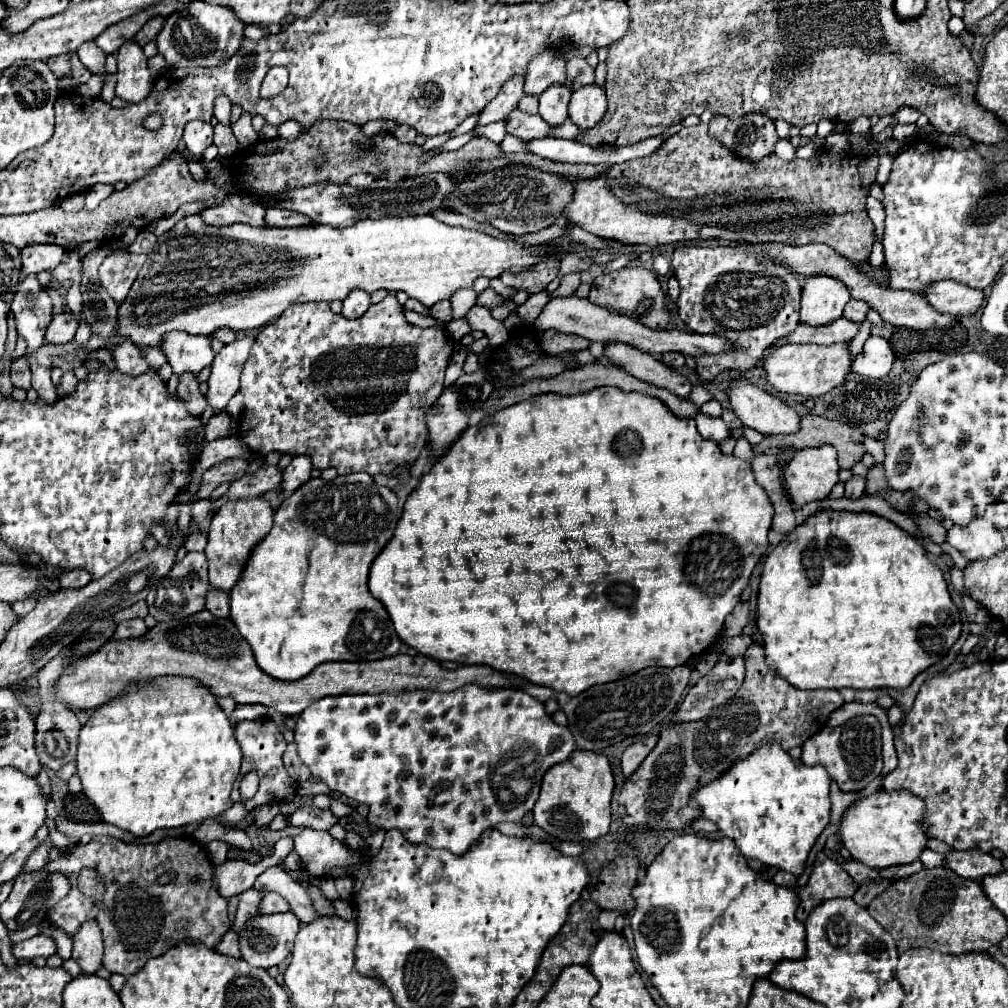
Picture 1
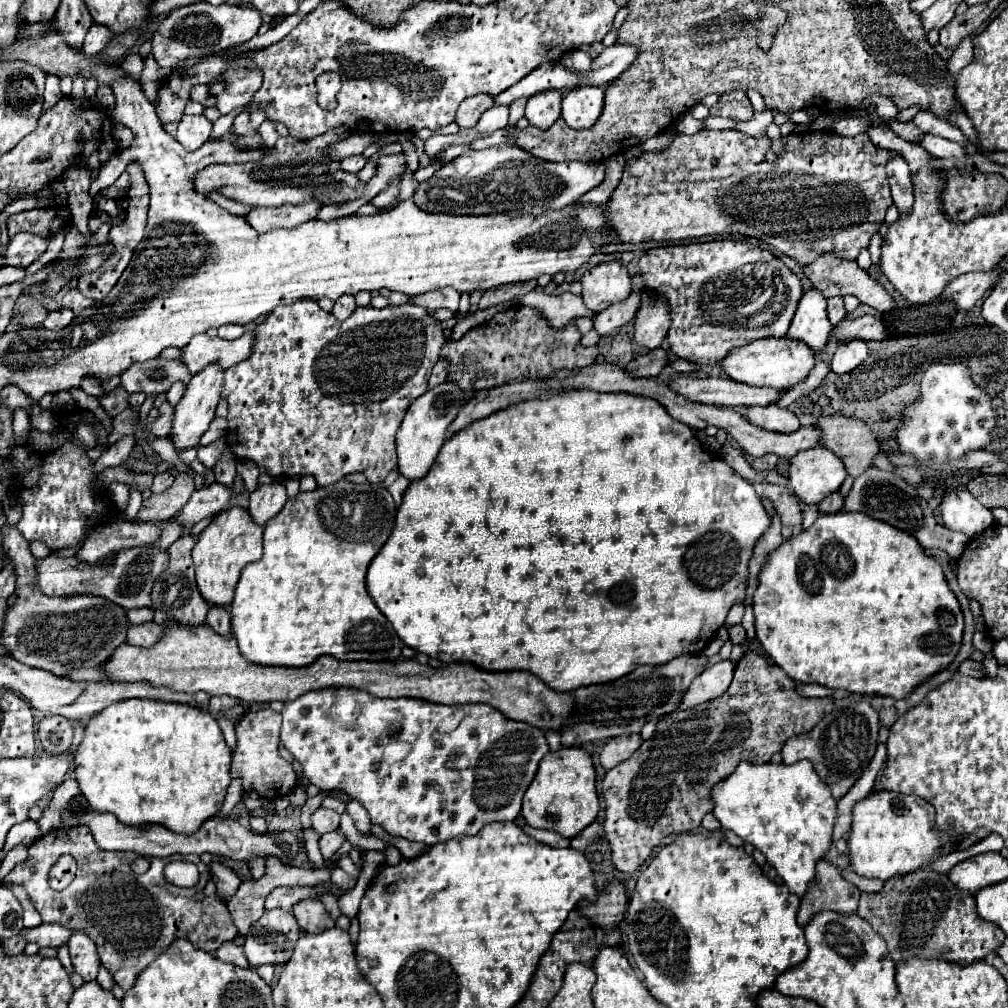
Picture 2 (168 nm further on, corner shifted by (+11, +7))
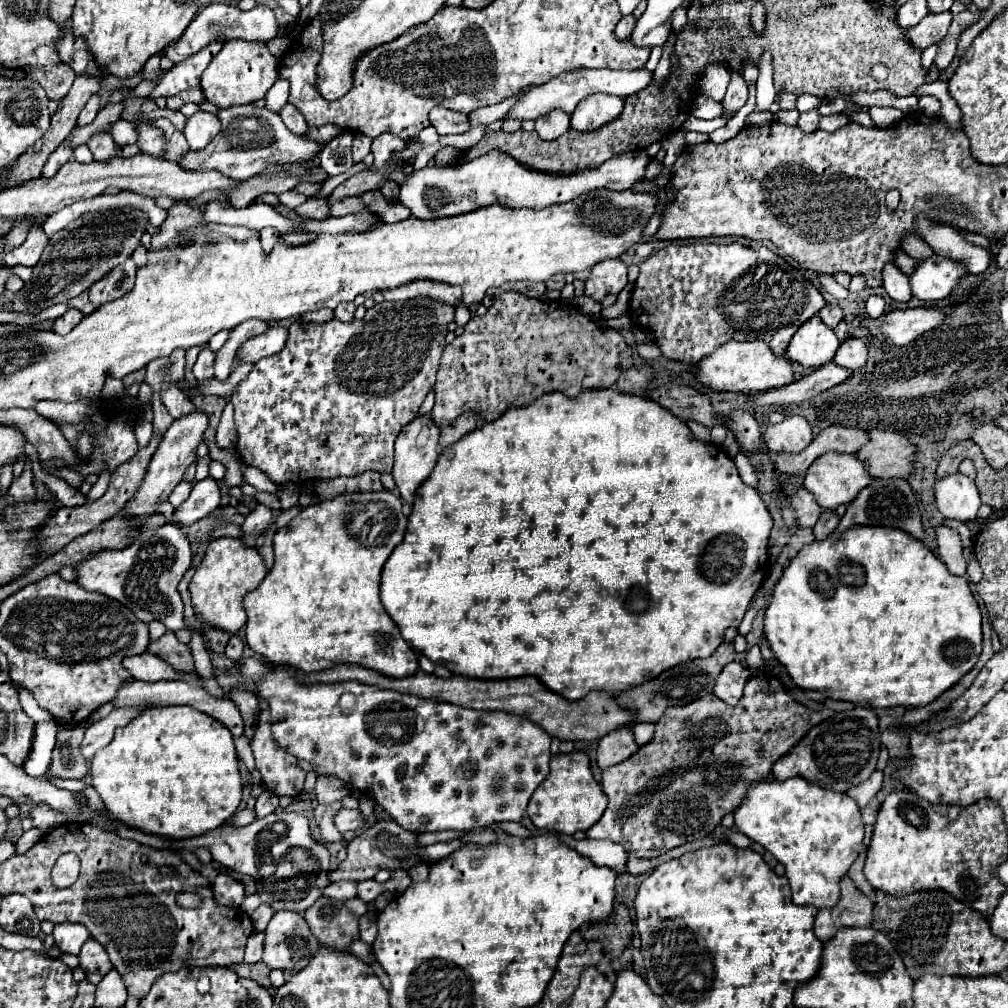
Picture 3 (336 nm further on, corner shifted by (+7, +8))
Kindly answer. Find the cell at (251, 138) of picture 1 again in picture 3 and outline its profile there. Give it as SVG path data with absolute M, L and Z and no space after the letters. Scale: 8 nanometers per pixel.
M232 39L224 43L222 51L210 61L206 71L202 73L200 85L206 99L220 109L226 109L230 105L240 105L240 103L254 103L262 99L278 79L276 65L278 59L268 51L264 43L248 43L248 41Z

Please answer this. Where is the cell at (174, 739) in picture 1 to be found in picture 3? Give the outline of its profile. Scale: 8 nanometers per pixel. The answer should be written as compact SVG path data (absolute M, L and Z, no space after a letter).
M184 705L152 707L124 729L118 729L112 743L94 755L90 771L94 789L118 821L142 833L168 837L174 841L200 837L224 825L242 801L238 755L230 731L210 715Z

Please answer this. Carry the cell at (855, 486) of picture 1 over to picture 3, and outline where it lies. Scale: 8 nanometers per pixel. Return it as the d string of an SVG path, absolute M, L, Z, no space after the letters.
M826 509L826 511L824 511L824 515L820 517L820 521L818 521L818 523L816 523L816 527L814 527L814 537L816 537L816 541L826 539L826 537L836 529L838 521L840 521L840 519L838 519L836 511Z

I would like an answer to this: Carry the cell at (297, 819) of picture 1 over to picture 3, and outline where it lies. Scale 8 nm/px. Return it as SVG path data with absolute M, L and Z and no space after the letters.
M340 809L340 813L334 817L334 823L338 827L340 833L344 831L358 831L364 827L364 817L358 809L350 811L350 809Z

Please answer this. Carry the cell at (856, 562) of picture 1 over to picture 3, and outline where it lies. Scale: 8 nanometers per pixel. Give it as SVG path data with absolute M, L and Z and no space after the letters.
M852 527L852 529L850 529L848 533L844 533L842 537L826 537L824 541L816 541L816 543L812 543L810 547L804 547L804 549L798 553L798 557L794 557L794 559L790 561L790 565L784 569L780 581L776 583L774 593L772 593L772 601L770 601L770 605L768 605L766 613L764 613L764 635L766 635L766 639L768 639L768 643L770 643L772 651L774 651L776 659L786 667L788 675L792 677L792 681L794 681L800 689L806 689L806 691L820 691L820 693L822 693L824 697L828 697L828 699L850 701L850 703L856 703L856 705L862 705L862 707L872 707L872 709L888 709L888 707L908 707L908 709L912 709L912 707L924 707L924 705L936 701L946 689L950 689L952 685L956 685L956 683L974 667L974 663L978 661L978 657L980 657L980 653L982 653L982 615L980 615L978 601L974 599L974 595L972 595L972 591L970 591L968 579L966 579L966 577L956 577L956 575L952 575L952 573L948 571L948 567L946 567L922 541L910 537L910 535L904 533L904 531L896 531L896 529L886 529L886 527Z

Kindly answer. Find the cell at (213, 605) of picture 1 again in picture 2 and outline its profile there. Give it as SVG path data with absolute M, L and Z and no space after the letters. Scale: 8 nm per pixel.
M212 606L208 608L208 616L206 616L206 624L210 628L214 628L218 634L230 636L230 610L224 606Z

